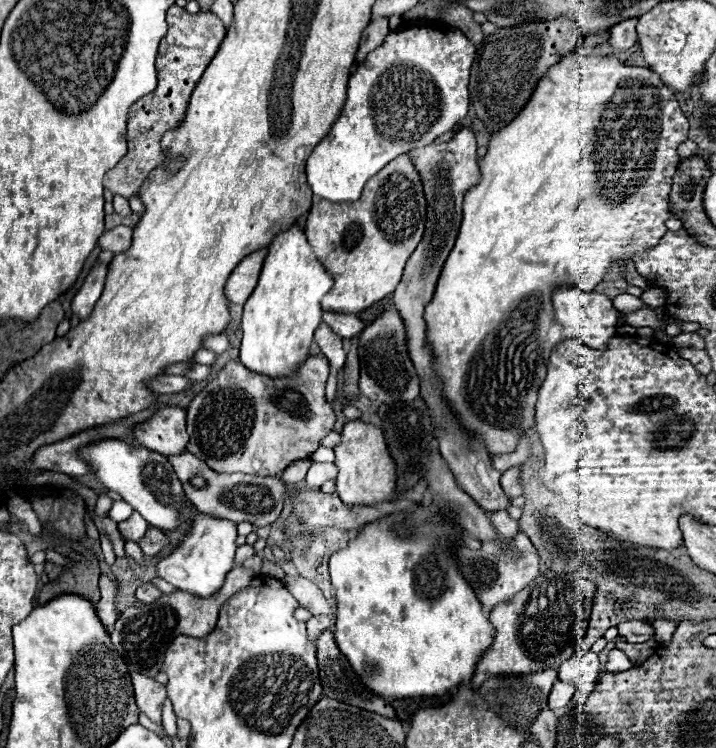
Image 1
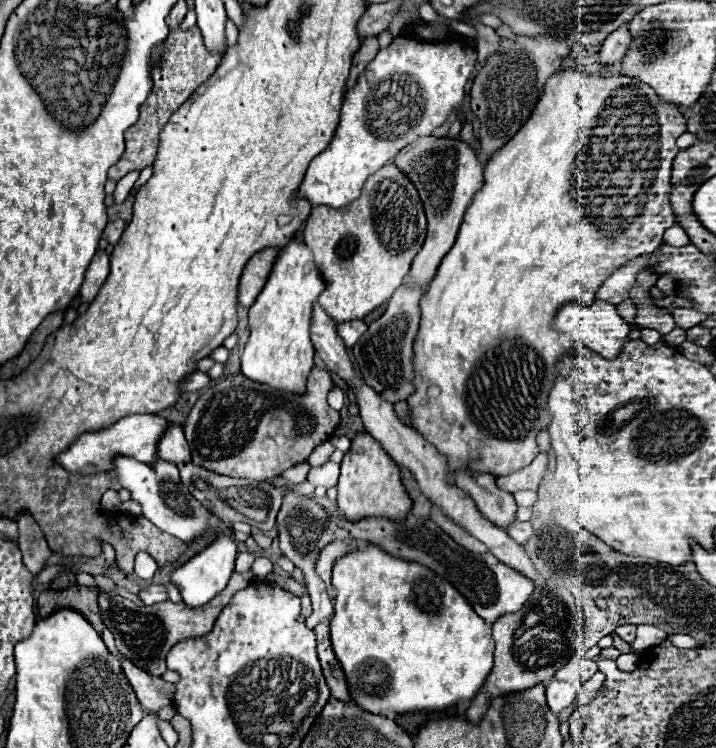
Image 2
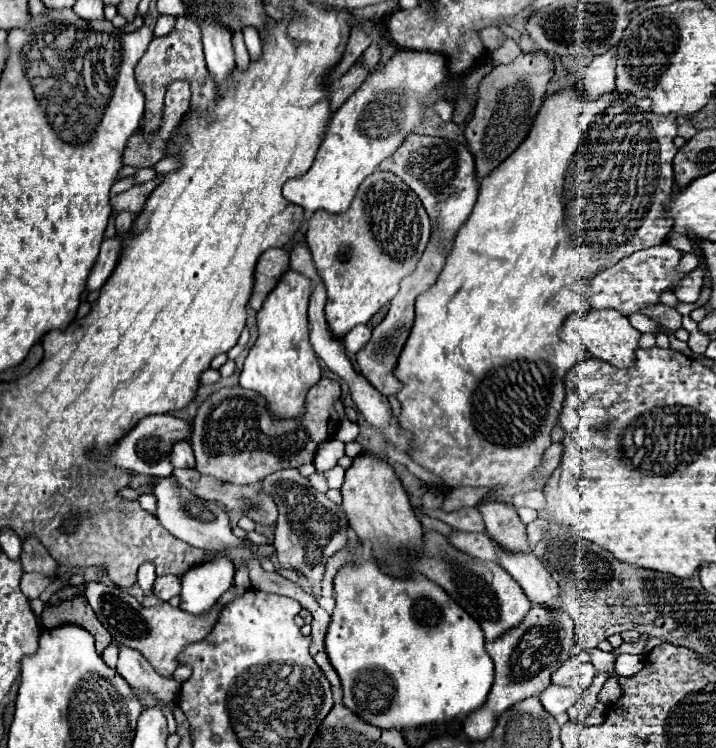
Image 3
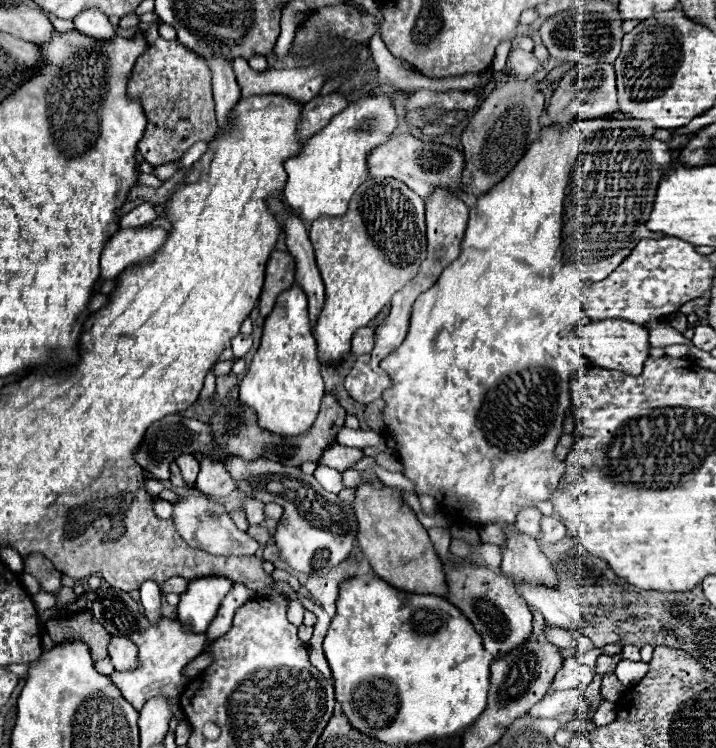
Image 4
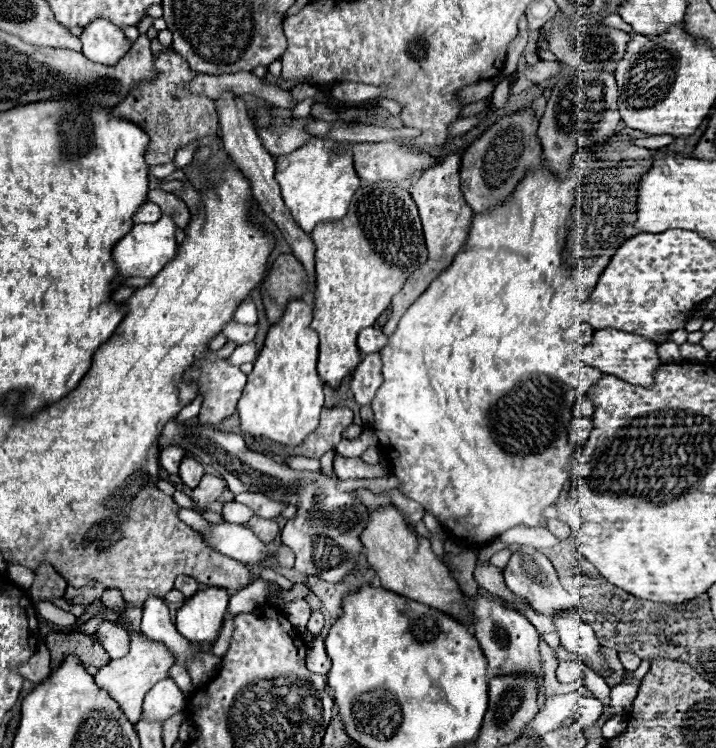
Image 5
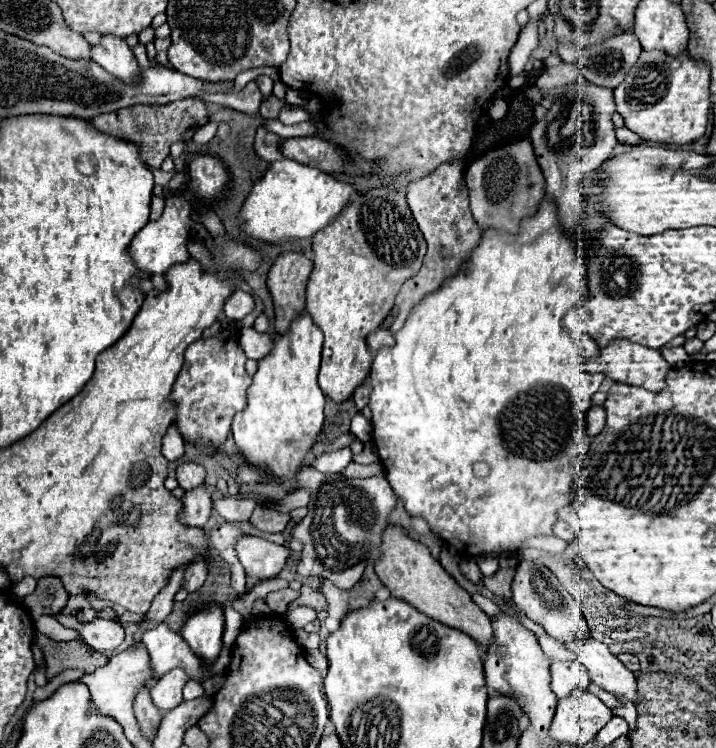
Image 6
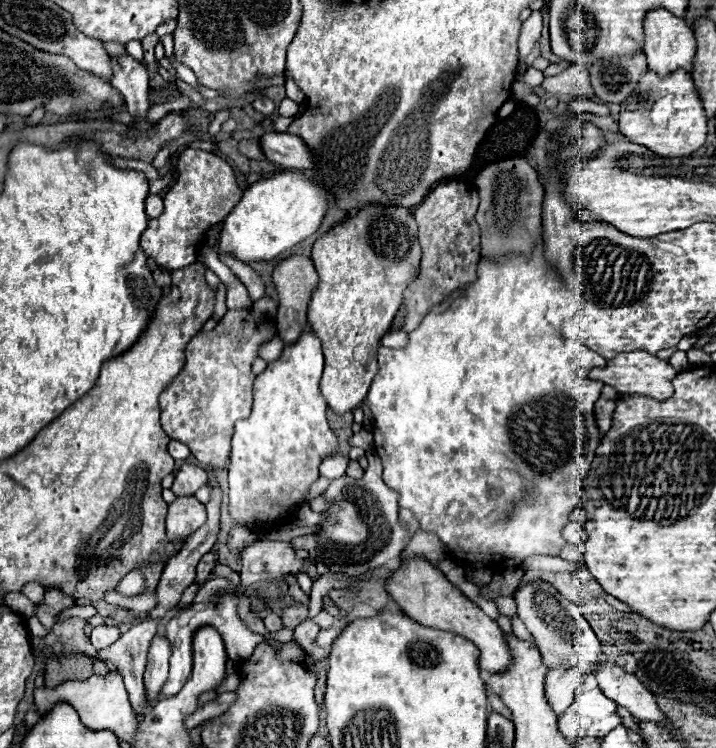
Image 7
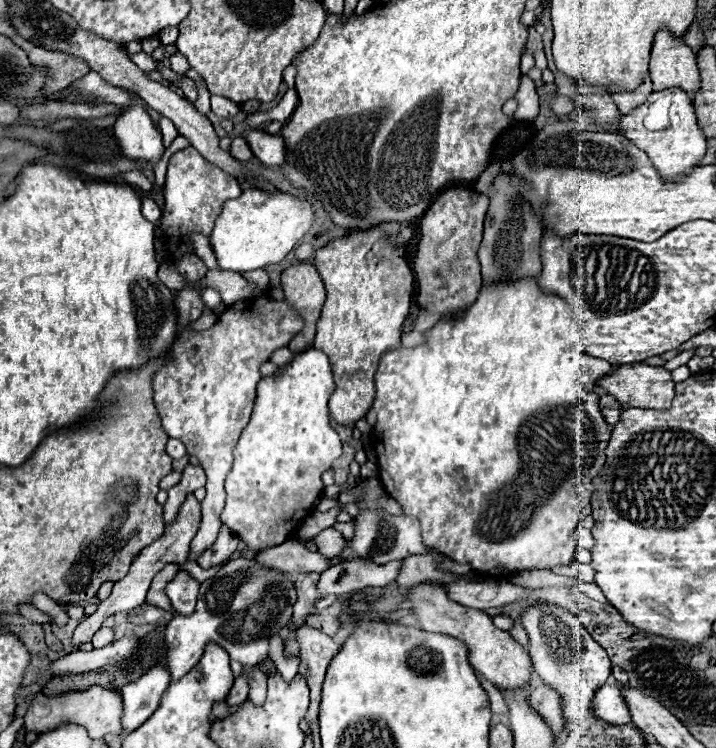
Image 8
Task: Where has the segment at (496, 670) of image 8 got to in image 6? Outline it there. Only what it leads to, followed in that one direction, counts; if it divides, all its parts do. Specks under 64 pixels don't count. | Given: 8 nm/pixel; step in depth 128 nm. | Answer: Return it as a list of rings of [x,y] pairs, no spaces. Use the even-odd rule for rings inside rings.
[[[388,526],[382,540],[382,556],[376,560],[376,574],[382,584],[392,592],[394,598],[404,600],[418,608],[428,618],[466,632],[474,638],[482,650],[486,650],[494,640],[494,630],[490,618],[472,602],[470,594],[456,584],[456,580],[432,558],[430,550],[418,540],[408,538],[408,534],[398,526]]]

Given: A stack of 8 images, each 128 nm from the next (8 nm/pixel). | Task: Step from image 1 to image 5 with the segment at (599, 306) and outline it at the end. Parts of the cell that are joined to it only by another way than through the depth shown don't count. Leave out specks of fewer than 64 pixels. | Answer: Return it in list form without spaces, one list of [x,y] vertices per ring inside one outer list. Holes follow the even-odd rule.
[[[604,328],[604,330],[596,330],[592,344],[584,346],[580,350],[580,354],[576,354],[576,356],[580,360],[584,360],[588,366],[598,368],[604,374],[612,374],[620,380],[626,380],[628,384],[650,388],[650,386],[654,386],[654,372],[662,366],[656,348],[658,346],[654,342],[648,342],[642,336],[620,332],[616,328]]]

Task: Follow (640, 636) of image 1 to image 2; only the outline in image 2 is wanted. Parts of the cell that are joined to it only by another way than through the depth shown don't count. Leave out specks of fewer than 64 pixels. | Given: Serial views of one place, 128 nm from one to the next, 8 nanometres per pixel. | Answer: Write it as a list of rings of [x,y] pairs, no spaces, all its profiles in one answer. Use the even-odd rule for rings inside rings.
[[[624,624],[624,626],[618,626],[614,632],[616,632],[624,642],[632,644],[634,638],[636,638],[636,624]]]

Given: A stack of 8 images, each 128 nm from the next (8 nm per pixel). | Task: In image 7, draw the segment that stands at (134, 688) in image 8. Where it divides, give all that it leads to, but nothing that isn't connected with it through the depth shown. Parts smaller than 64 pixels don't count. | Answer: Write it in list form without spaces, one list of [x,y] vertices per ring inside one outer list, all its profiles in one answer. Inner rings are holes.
[[[154,636],[150,652],[148,652],[148,664],[144,672],[144,690],[148,706],[146,710],[156,702],[156,696],[160,688],[168,680],[168,658],[170,658],[170,644],[162,636]]]

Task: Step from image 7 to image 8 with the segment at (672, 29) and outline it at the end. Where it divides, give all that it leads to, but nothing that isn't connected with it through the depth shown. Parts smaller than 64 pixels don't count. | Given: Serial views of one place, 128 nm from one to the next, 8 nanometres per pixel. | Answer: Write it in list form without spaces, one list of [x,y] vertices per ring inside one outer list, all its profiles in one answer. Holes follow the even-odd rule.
[[[668,30],[656,34],[650,58],[650,80],[654,90],[666,90],[672,86],[682,88],[690,100],[694,100],[700,90],[694,52],[684,44],[684,40],[676,40]]]

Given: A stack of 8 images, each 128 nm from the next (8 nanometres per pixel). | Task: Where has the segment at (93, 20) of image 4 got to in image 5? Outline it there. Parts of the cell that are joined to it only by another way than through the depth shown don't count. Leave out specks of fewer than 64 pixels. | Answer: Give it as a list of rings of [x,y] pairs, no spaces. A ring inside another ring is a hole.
[[[100,18],[90,22],[82,36],[82,54],[98,62],[102,66],[114,66],[118,60],[124,58],[124,54],[130,50],[130,40],[126,40],[124,32],[116,28],[112,22]]]

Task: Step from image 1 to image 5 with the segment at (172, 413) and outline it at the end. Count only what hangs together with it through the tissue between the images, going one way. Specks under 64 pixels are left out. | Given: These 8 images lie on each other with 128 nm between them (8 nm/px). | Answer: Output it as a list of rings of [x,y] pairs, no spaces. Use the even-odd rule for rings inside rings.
[[[184,458],[182,464],[180,464],[180,478],[182,482],[188,486],[188,488],[196,488],[196,484],[200,484],[202,476],[204,476],[204,470],[202,470],[202,464],[198,460],[192,460],[192,458]]]

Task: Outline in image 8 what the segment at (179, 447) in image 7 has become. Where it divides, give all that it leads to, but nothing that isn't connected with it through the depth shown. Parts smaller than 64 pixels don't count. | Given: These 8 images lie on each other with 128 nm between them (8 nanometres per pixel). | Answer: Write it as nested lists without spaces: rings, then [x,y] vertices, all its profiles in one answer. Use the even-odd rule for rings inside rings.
[[[168,438],[168,442],[166,442],[166,452],[168,452],[172,458],[182,458],[182,456],[186,456],[184,444],[182,444],[180,440],[176,440],[176,438]]]

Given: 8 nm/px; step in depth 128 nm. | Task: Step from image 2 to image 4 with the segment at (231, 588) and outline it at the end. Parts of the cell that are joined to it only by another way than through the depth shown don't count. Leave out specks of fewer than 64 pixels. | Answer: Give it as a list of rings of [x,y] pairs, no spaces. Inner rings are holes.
[[[100,588],[98,598],[92,606],[94,618],[114,636],[126,636],[134,640],[138,646],[138,666],[134,670],[126,672],[114,672],[110,680],[120,688],[122,696],[140,712],[144,702],[152,696],[164,694],[170,698],[178,698],[180,692],[186,686],[186,678],[182,676],[182,668],[194,660],[198,654],[202,654],[206,644],[206,634],[188,634],[180,628],[178,620],[162,618],[158,626],[152,626],[142,608],[130,598],[128,592],[122,592],[118,588]]]

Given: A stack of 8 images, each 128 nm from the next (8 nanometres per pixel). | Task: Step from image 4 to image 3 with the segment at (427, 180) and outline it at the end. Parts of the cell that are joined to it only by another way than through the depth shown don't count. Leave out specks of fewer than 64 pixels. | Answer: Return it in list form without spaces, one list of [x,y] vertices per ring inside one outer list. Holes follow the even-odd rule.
[[[410,134],[392,156],[380,162],[378,168],[400,176],[418,194],[430,220],[438,220],[438,226],[442,228],[440,234],[444,240],[450,240],[458,232],[458,228],[464,224],[476,204],[478,180],[474,170],[474,158],[466,146],[454,140]]]

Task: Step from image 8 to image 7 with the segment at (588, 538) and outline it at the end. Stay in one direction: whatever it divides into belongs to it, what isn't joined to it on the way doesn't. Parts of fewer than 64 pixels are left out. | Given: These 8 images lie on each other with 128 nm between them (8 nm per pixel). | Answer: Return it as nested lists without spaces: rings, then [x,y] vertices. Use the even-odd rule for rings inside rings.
[[[570,522],[570,524],[562,530],[562,536],[564,536],[566,542],[570,542],[570,544],[584,544],[584,542],[586,542],[586,532],[584,532],[582,524],[578,524],[578,522]]]

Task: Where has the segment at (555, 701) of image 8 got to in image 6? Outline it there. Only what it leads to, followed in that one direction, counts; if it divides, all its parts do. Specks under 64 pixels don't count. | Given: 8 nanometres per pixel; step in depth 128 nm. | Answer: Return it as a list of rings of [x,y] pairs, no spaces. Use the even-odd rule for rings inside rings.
[[[558,660],[550,666],[552,674],[552,692],[556,698],[570,696],[578,688],[590,686],[588,670],[578,660]]]

